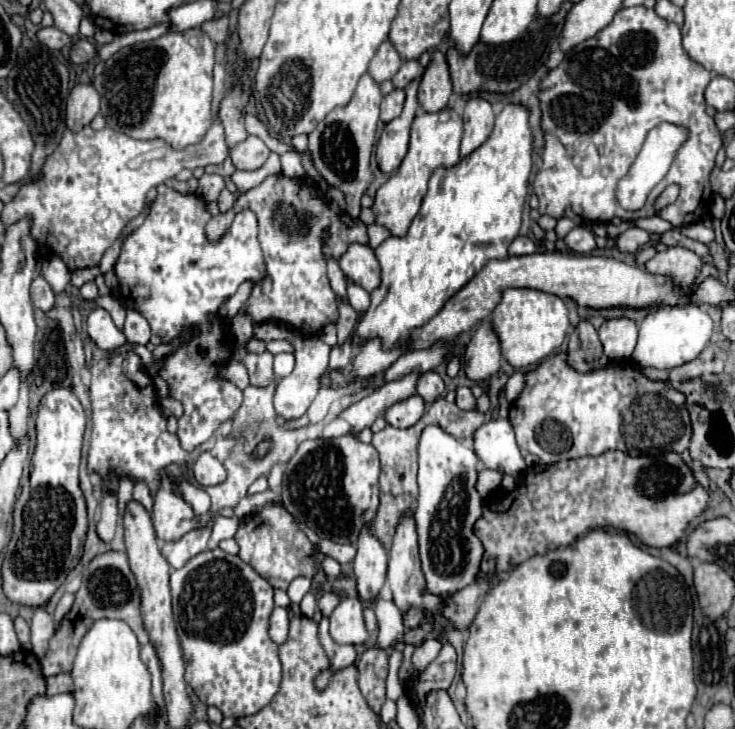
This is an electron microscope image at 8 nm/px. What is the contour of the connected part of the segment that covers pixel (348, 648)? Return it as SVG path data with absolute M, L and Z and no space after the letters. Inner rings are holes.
M322 617L322 621L318 623L318 635L320 635L320 643L326 651L326 657L330 661L328 673L334 673L334 671L340 671L340 669L354 665L354 661L356 661L354 645L338 645L338 643L334 643L334 639L330 639L328 617Z

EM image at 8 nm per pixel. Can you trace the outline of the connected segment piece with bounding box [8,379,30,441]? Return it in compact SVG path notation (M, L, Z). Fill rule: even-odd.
M30 379L22 383L22 389L20 389L20 399L18 403L8 411L8 423L10 423L10 435L14 441L20 441L24 439L24 433L26 433L26 423L28 423L28 385L30 385Z

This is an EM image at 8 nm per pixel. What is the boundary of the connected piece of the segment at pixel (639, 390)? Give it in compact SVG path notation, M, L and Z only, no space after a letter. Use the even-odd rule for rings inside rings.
M556 353L542 361L534 371L528 371L522 395L510 407L510 423L516 431L520 449L536 455L542 463L552 465L564 459L584 455L602 455L610 449L622 449L628 455L650 455L652 447L660 451L686 451L690 441L690 417L680 391L674 391L664 381L650 381L634 363L610 363L606 369L578 373L566 363L566 353Z

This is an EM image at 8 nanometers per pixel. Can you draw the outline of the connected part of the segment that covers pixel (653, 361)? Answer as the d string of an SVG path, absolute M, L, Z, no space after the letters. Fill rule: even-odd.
M658 307L648 311L646 319L638 331L638 343L632 353L632 361L640 367L656 367L656 369L674 369L692 359L696 359L702 349L710 343L712 335L712 319L700 307Z

